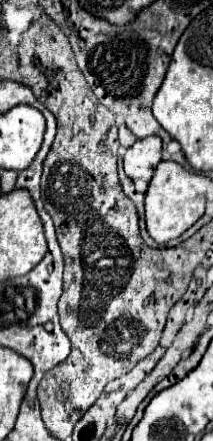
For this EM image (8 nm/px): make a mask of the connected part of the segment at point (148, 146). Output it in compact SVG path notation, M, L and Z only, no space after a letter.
M148 136L136 140L124 154L124 172L132 180L146 180L150 182L158 162L162 160L162 140L158 136Z

